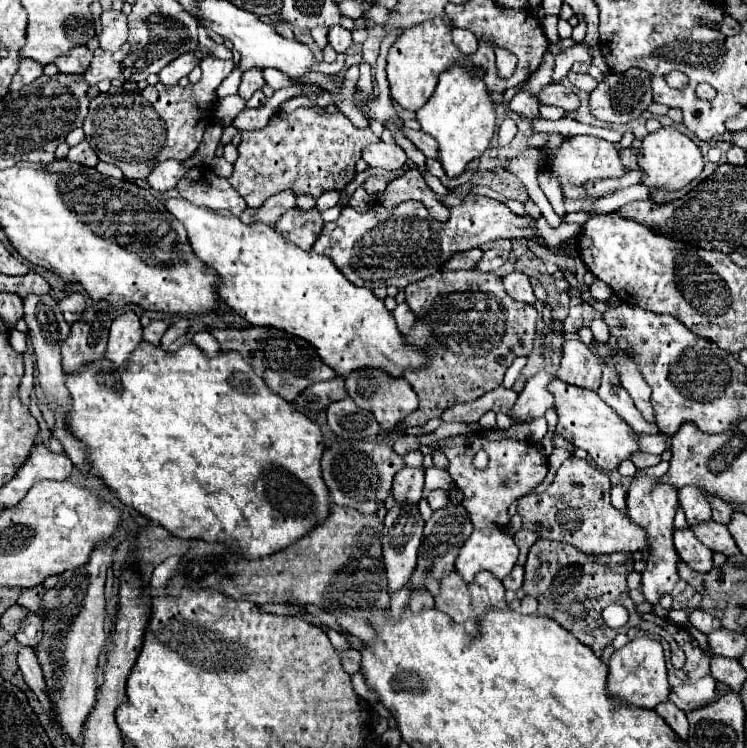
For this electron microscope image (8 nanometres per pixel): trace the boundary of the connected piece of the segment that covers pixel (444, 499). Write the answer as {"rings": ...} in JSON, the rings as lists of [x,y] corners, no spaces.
{"rings":[[[433,490],[427,500],[429,500],[429,506],[431,506],[433,510],[443,508],[445,504],[449,504],[449,492],[447,492],[447,490]]]}

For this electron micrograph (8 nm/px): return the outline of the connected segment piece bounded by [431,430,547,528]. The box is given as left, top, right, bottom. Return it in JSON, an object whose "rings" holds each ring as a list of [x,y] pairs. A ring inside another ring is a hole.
{"rings":[[[483,430],[449,436],[433,442],[431,446],[439,446],[441,452],[447,456],[447,472],[451,474],[453,482],[463,490],[463,506],[471,514],[471,522],[475,528],[505,528],[511,522],[511,502],[541,484],[547,474],[547,458],[535,444],[521,442],[515,438],[489,440]],[[479,450],[485,450],[489,454],[489,466],[485,470],[477,470],[473,466],[473,454],[477,454]]]}

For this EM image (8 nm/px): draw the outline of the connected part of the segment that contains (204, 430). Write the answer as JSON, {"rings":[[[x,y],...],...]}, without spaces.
{"rings":[[[141,342],[131,354],[125,366],[117,366],[107,358],[85,364],[79,372],[65,376],[65,386],[71,394],[71,406],[65,412],[67,430],[87,446],[91,470],[109,486],[109,490],[125,504],[139,510],[143,516],[159,522],[171,534],[179,538],[203,538],[207,542],[233,542],[241,554],[249,558],[263,558],[291,546],[295,540],[305,536],[313,526],[317,526],[329,514],[329,490],[321,478],[321,454],[323,454],[323,434],[317,424],[313,424],[305,414],[293,410],[287,400],[277,396],[267,388],[265,382],[253,372],[253,368],[237,352],[219,352],[215,356],[203,354],[195,344],[185,344],[181,350],[169,354],[161,346]]]}

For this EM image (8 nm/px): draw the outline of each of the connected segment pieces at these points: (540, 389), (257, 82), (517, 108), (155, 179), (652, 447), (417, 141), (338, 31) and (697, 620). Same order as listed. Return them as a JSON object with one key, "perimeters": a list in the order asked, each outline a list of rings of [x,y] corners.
{"perimeters":[[[[547,370],[537,372],[535,376],[531,376],[523,388],[523,392],[519,394],[515,406],[513,406],[513,414],[523,420],[535,420],[541,418],[545,414],[545,410],[549,406],[553,406],[553,394],[549,394],[547,386],[549,382],[553,382],[553,374]]],[[[249,68],[243,72],[243,80],[239,86],[239,96],[251,96],[255,90],[263,88],[265,80],[263,80],[263,70],[261,68]]],[[[528,91],[515,94],[515,98],[509,102],[511,112],[517,112],[523,118],[539,118],[539,103],[537,98]]],[[[169,158],[169,160],[157,164],[157,168],[153,168],[153,172],[149,174],[147,182],[149,182],[151,188],[165,192],[165,190],[175,188],[177,182],[179,182],[185,174],[189,174],[189,170],[191,170],[191,166],[185,166],[183,162],[177,162],[177,160],[171,160],[171,158]]],[[[659,432],[655,436],[641,434],[641,450],[653,452],[653,454],[663,454],[667,450],[667,440],[669,440],[669,436],[663,432]]],[[[403,128],[403,134],[427,156],[427,158],[437,158],[437,142],[425,134],[423,130],[409,130],[409,128]]],[[[333,26],[329,30],[329,46],[335,48],[335,52],[345,52],[351,46],[351,32],[343,26]]],[[[695,608],[695,610],[689,614],[689,622],[691,622],[699,632],[703,632],[703,634],[709,634],[711,630],[721,628],[719,618],[711,616],[709,612],[705,612],[705,610],[701,610],[701,608]]]]}

